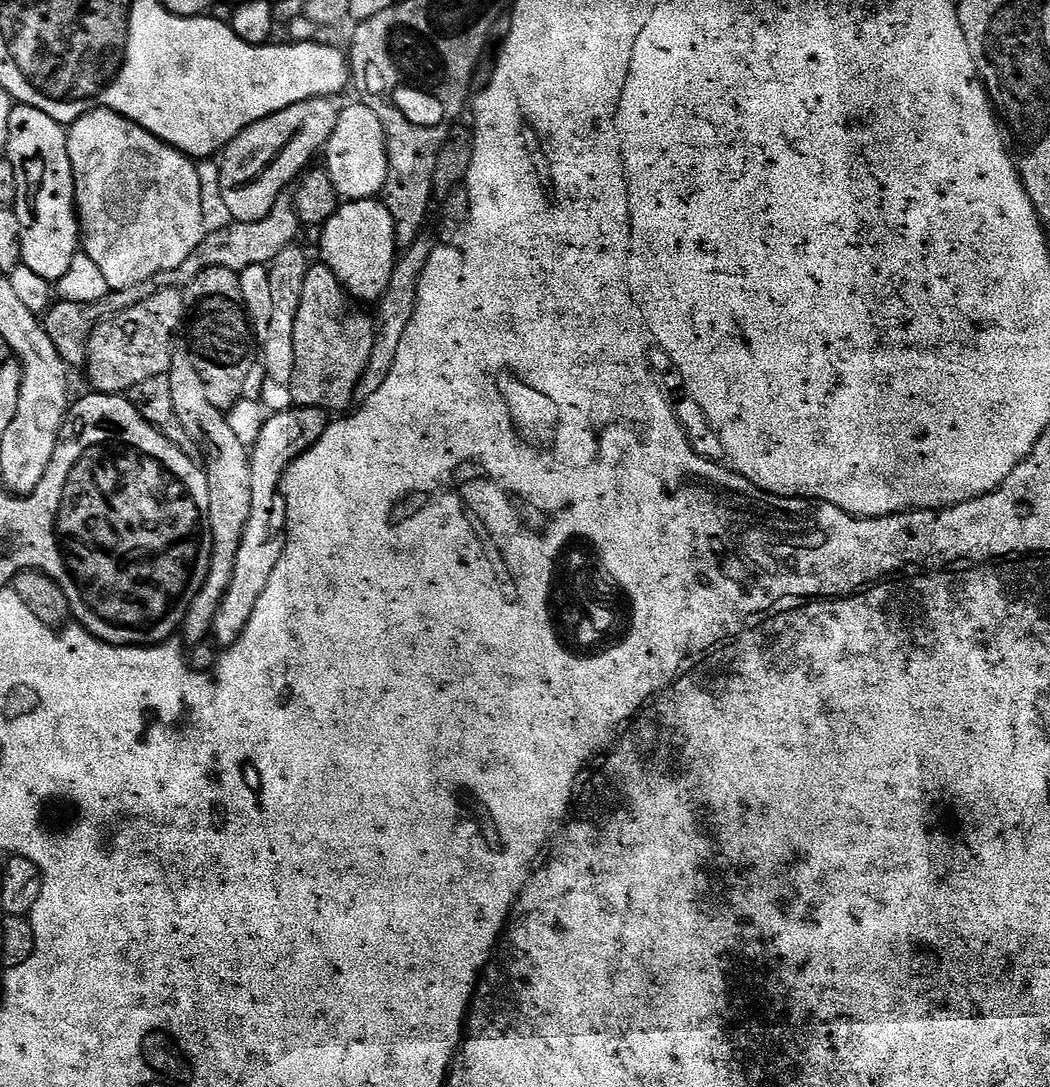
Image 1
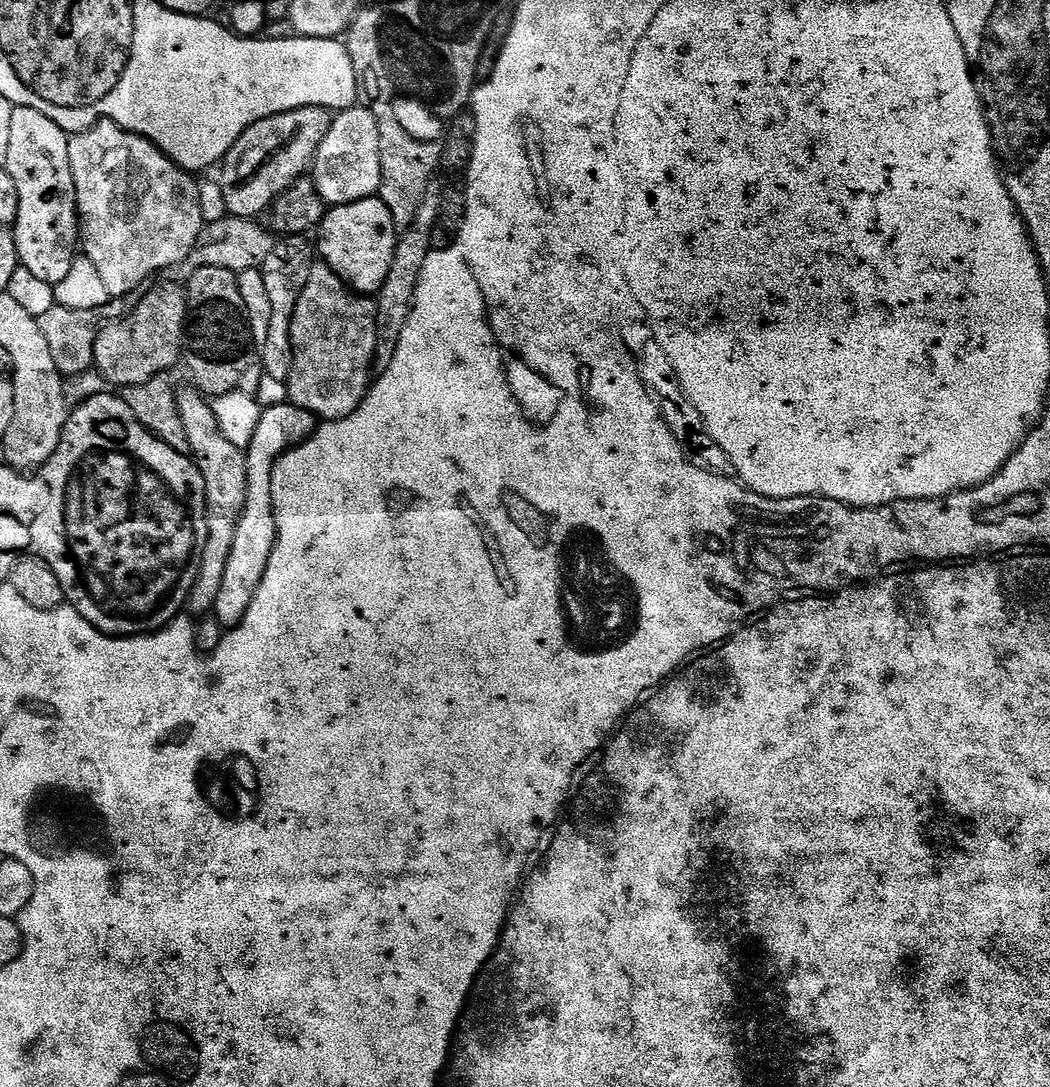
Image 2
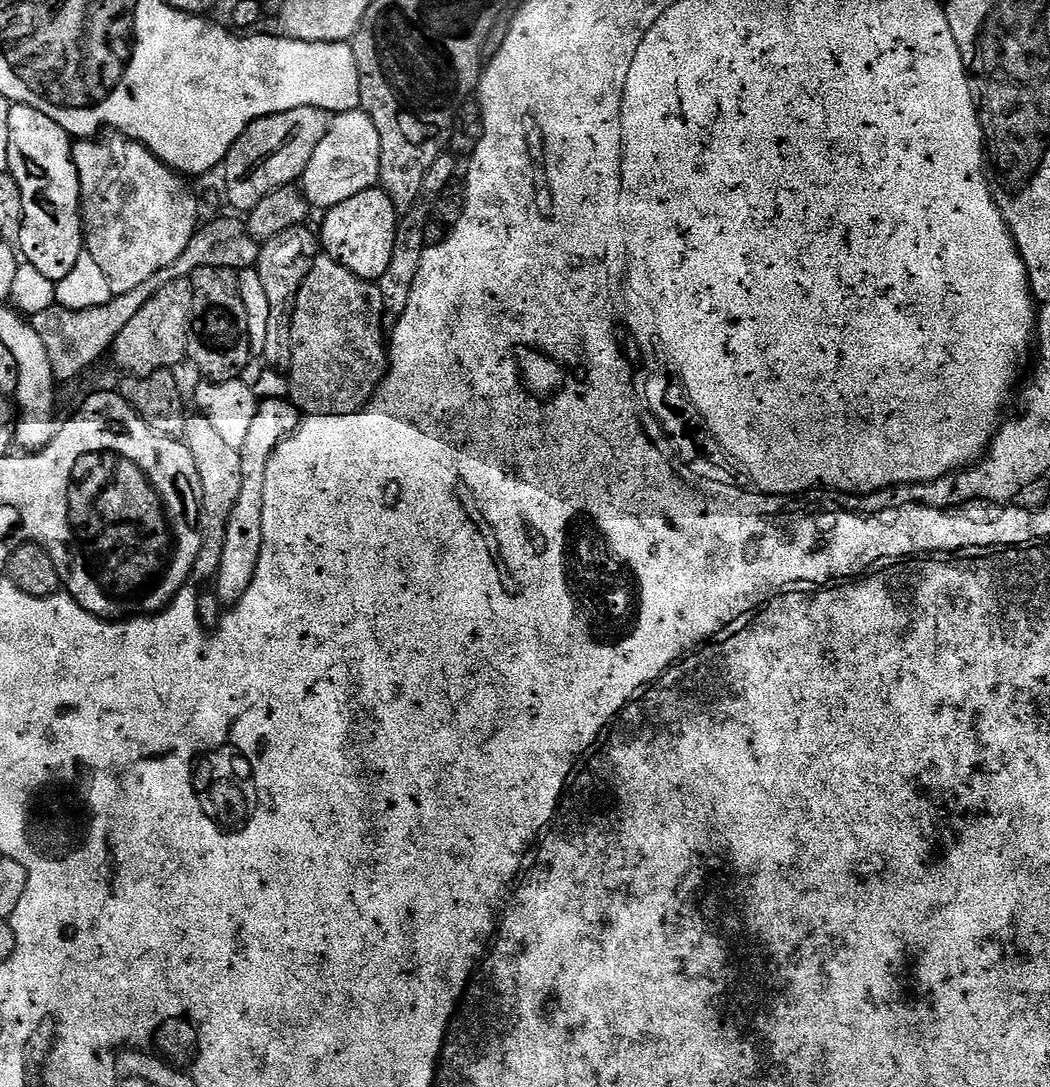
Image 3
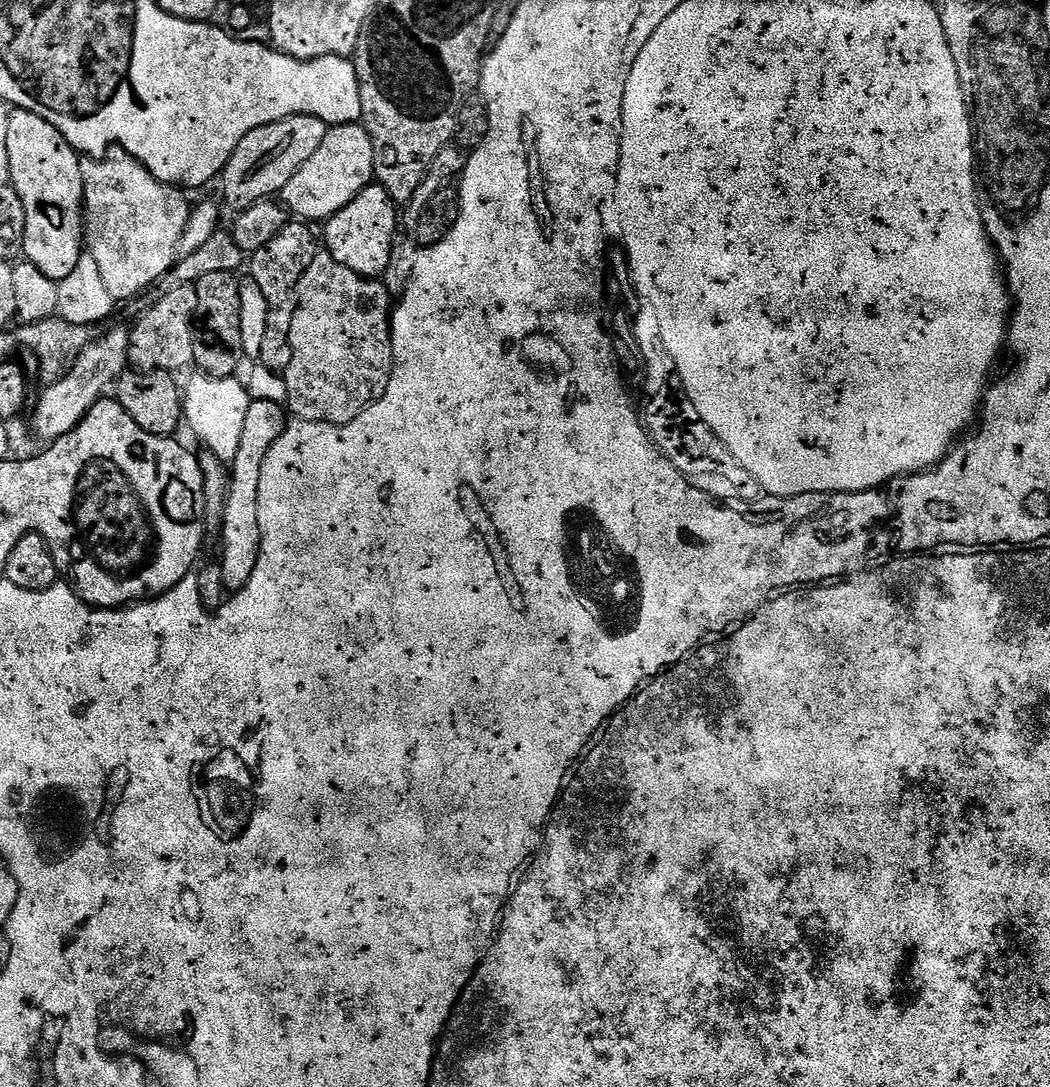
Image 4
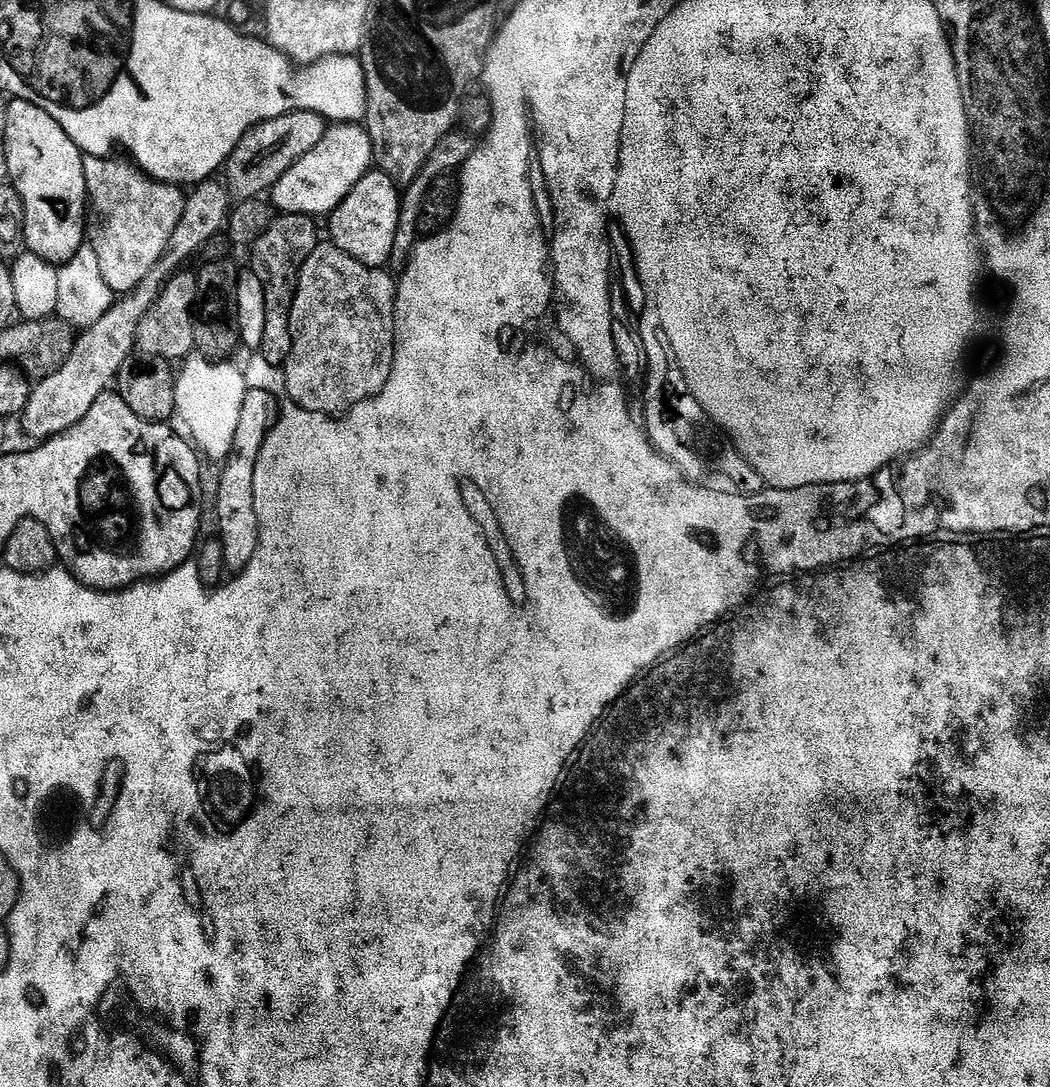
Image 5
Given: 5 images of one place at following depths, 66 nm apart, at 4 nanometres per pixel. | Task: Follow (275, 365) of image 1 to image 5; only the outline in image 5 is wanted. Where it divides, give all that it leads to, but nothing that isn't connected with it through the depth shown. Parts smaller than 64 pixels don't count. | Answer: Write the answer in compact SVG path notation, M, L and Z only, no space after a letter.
M277 215L258 237L255 247L250 252L252 253L250 271L258 278L258 282L262 282L266 298L266 330L262 337L262 346L258 349L258 356L272 364L283 366L290 358L292 339L288 309L292 307L296 279L300 276L306 258L310 258L318 243L316 224L317 221L311 216Z

